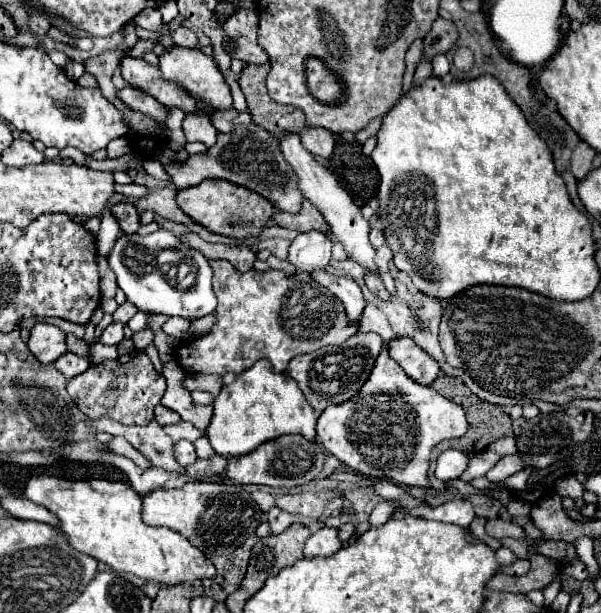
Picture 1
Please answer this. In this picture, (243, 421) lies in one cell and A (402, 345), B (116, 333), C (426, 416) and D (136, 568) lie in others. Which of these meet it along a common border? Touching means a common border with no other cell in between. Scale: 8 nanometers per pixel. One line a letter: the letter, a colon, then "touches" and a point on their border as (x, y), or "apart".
A: apart
B: apart
C: touches (315, 426)
D: apart

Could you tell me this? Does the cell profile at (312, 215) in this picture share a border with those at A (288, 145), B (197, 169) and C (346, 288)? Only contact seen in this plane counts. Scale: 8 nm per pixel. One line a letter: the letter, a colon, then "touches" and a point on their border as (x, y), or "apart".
A: touches (320, 213)
B: touches (290, 212)
C: apart

